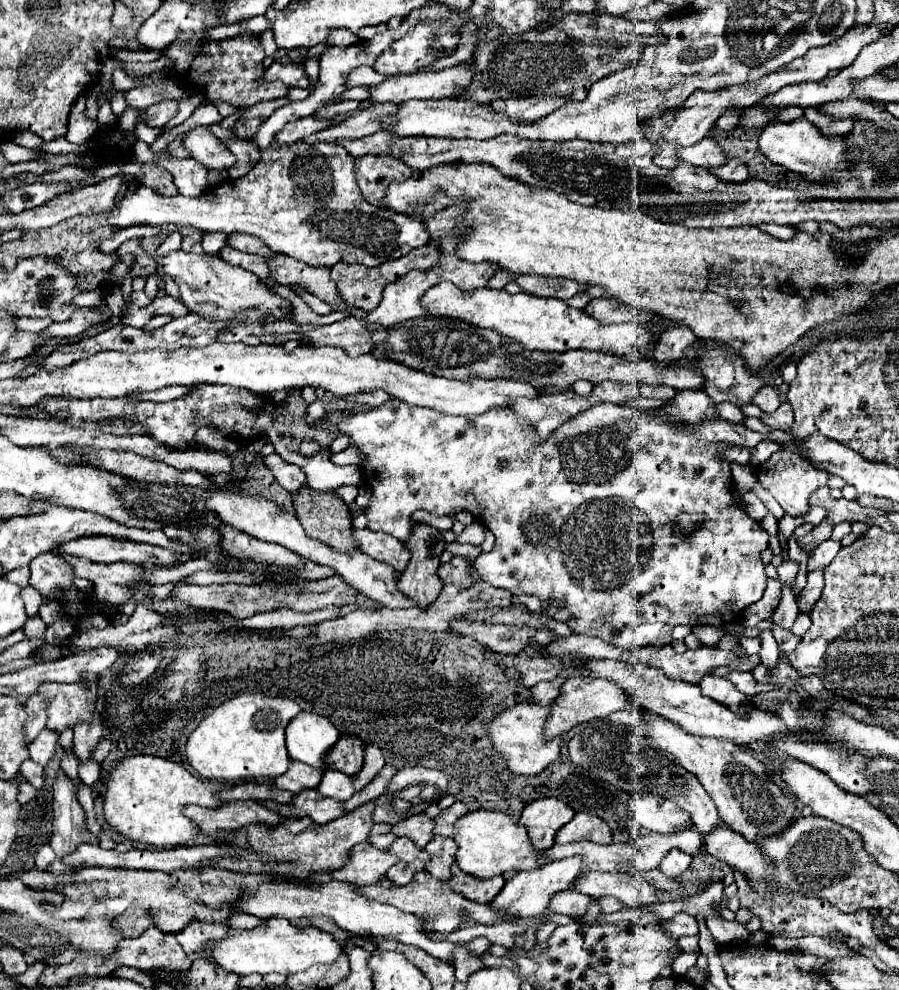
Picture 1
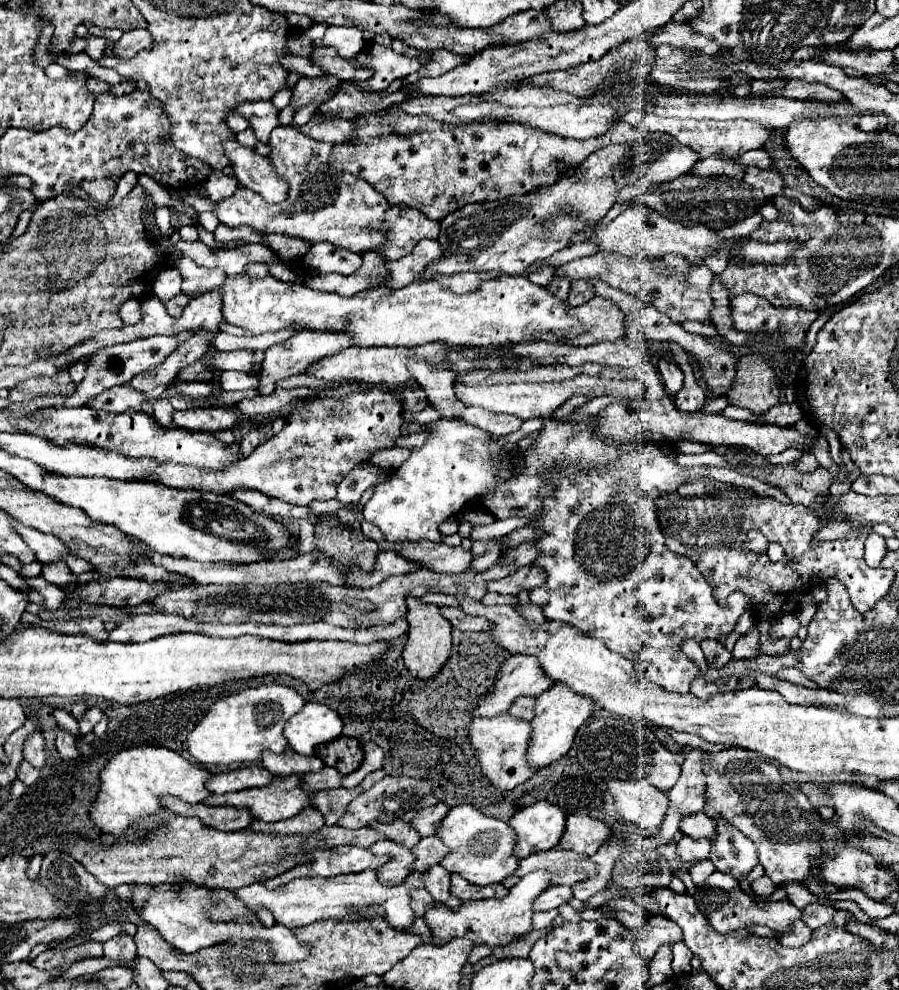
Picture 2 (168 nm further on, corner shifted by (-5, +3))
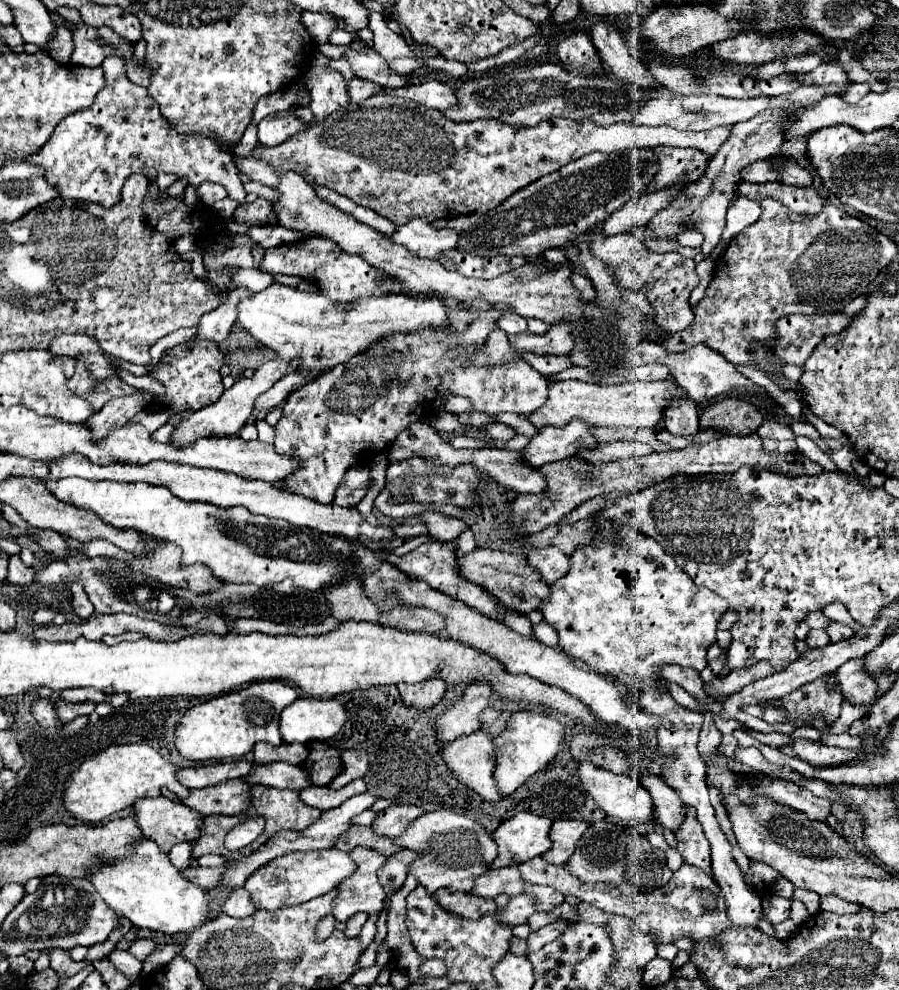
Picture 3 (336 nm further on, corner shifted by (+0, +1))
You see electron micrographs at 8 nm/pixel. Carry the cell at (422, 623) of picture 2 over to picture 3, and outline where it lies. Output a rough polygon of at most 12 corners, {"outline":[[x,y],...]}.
{"outline":[[441,679],[399,685],[403,705],[427,711],[447,685]]}

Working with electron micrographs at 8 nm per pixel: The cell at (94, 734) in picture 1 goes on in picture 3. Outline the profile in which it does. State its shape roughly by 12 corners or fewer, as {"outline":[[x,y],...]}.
{"outline":[[57,699],[55,709],[61,722],[95,711],[95,703],[67,703]]}

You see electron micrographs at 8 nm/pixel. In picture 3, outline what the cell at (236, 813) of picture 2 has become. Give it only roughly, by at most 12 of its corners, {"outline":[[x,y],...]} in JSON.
{"outline":[[167,797],[133,803],[143,837],[163,853],[201,835],[203,817]]}

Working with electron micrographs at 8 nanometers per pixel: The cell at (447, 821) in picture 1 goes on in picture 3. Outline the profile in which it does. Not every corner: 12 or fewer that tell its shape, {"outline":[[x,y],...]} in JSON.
{"outline":[[393,805],[377,813],[371,829],[383,837],[399,837],[423,811]]}

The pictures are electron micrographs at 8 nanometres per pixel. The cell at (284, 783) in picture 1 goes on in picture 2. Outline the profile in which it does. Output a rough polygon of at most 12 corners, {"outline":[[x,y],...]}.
{"outline":[[262,755],[262,765],[276,777],[308,775],[324,769],[322,759],[298,755]]}

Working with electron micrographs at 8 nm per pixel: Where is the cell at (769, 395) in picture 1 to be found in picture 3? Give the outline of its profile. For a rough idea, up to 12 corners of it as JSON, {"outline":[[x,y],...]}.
{"outline":[[739,397],[715,401],[699,429],[751,435],[765,413]]}

